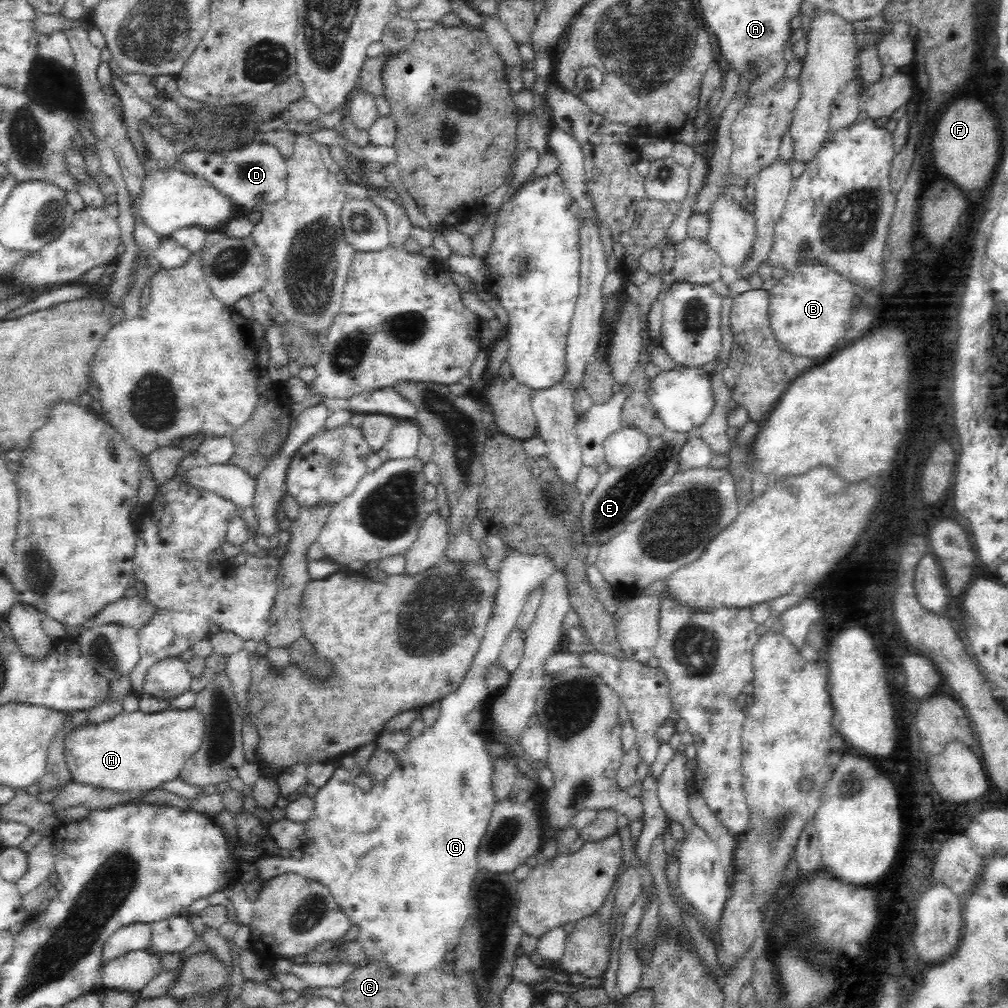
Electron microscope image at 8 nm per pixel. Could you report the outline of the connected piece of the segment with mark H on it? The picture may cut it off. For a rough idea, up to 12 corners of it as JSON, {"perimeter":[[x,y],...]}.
{"perimeter":[[192,708],[70,726],[72,782],[125,794],[180,777]]}

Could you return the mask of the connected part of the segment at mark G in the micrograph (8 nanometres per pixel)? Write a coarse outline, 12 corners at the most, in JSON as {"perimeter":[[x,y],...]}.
{"perimeter":[[509,551],[436,722],[364,789],[312,797],[292,872],[371,961],[454,951],[494,759],[464,718],[552,555]]}

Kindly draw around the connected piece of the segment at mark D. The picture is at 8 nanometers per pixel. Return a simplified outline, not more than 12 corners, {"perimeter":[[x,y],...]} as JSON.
{"perimeter":[[256,141],[190,151],[195,174],[248,212],[286,190],[285,158]]}

